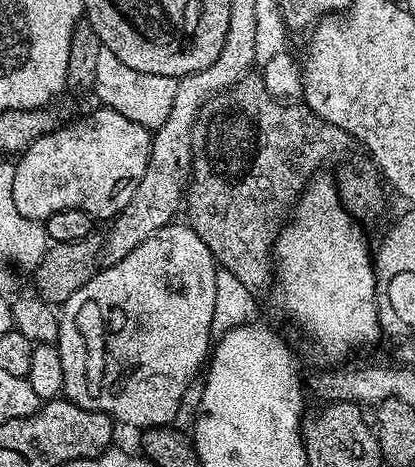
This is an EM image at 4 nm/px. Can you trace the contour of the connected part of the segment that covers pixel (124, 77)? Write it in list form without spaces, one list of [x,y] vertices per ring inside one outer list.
[[[101,48],[94,67],[94,95],[101,107],[122,112],[126,120],[142,124],[149,132],[155,132],[170,116],[174,104],[174,92],[178,92],[178,81],[170,76],[154,76],[154,72],[138,72],[122,64],[114,52]]]

